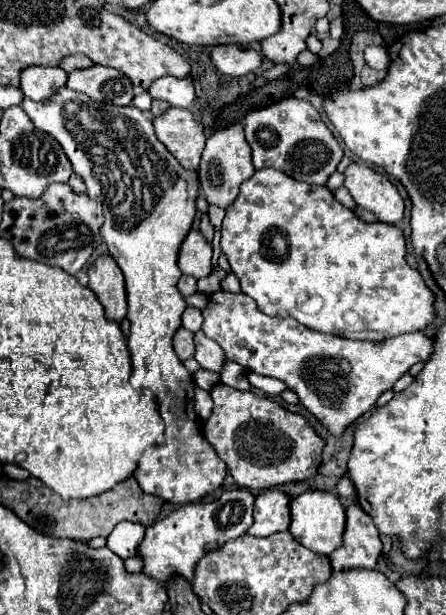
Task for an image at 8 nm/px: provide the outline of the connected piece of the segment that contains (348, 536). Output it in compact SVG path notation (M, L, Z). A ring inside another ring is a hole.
M356 503L346 507L346 529L342 547L330 555L334 569L374 569L382 555L380 531L372 523L372 517Z

